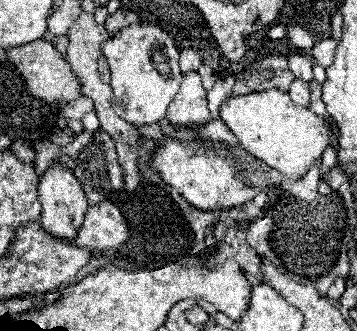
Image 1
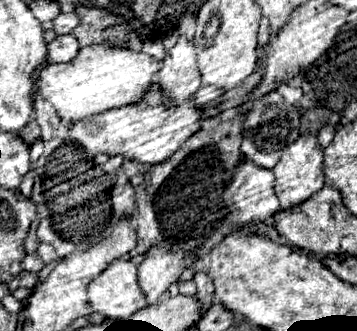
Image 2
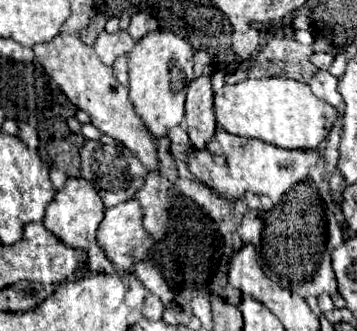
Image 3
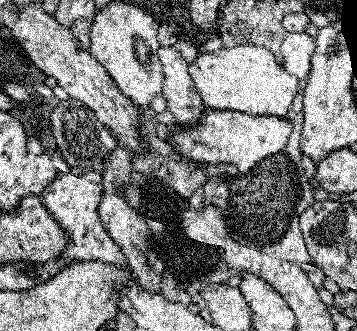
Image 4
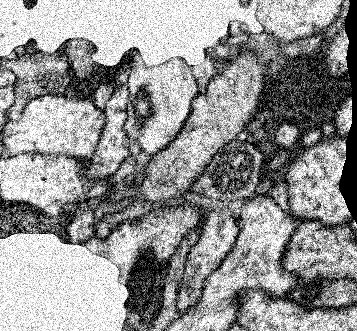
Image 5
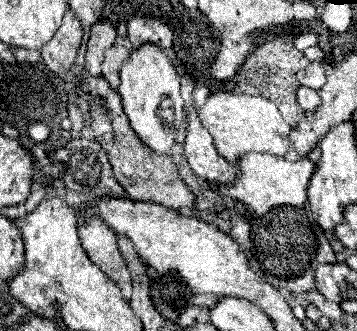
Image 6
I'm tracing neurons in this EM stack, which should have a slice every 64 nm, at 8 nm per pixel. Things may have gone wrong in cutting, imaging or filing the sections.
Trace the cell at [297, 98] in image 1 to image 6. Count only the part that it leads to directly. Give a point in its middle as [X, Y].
[309, 99]

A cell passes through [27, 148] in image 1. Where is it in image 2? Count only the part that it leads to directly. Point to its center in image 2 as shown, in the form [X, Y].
[353, 110]

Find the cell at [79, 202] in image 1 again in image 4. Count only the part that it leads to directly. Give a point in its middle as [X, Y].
[73, 199]

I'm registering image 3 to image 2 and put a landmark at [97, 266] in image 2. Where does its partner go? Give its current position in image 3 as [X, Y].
[275, 308]

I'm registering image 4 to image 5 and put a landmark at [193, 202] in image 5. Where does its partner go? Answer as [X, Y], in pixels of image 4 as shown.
[114, 168]

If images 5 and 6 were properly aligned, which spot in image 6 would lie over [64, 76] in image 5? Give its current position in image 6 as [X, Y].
[244, 74]

